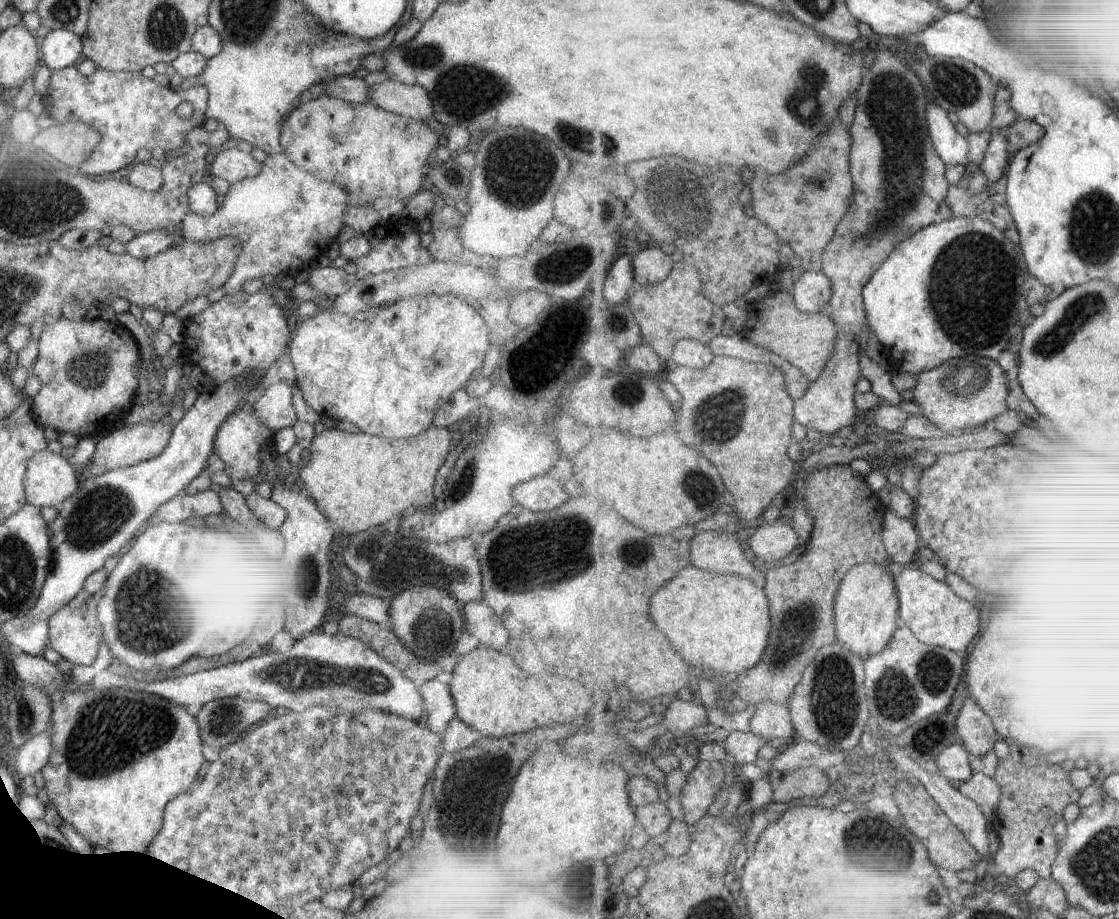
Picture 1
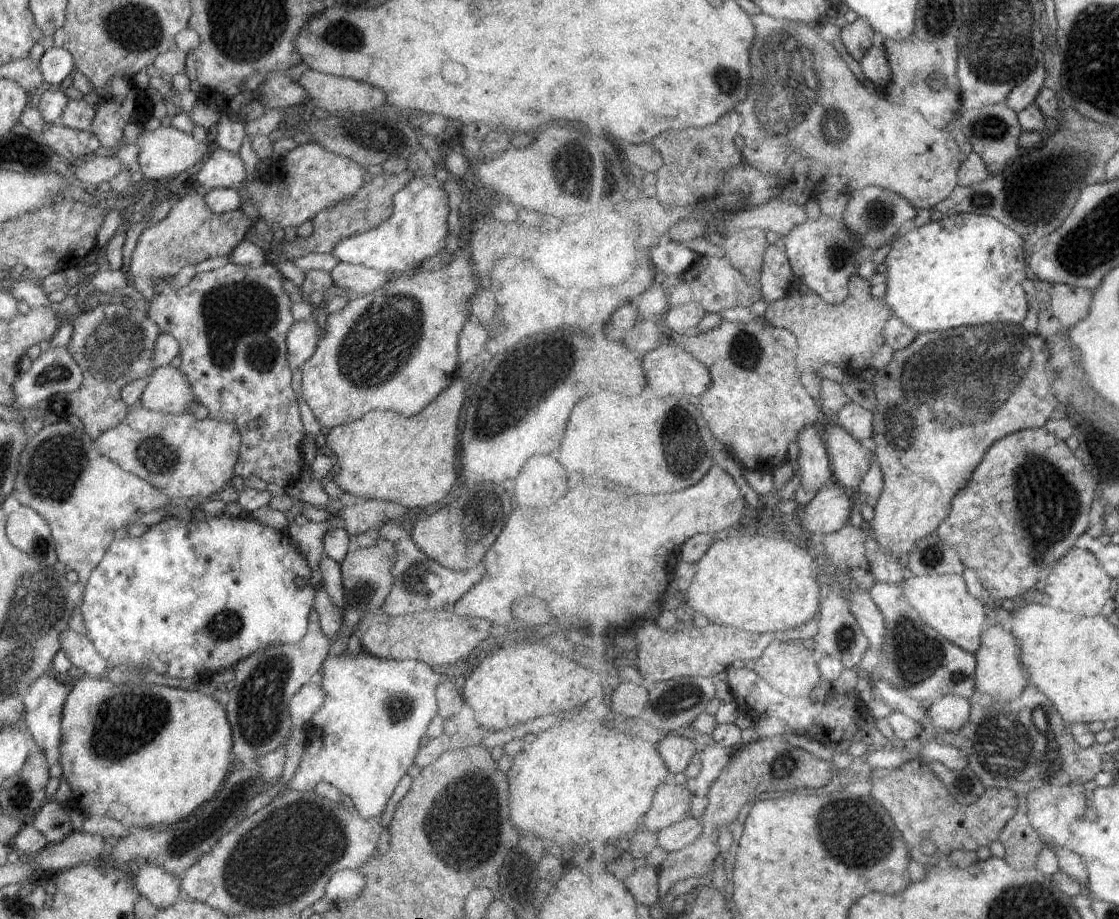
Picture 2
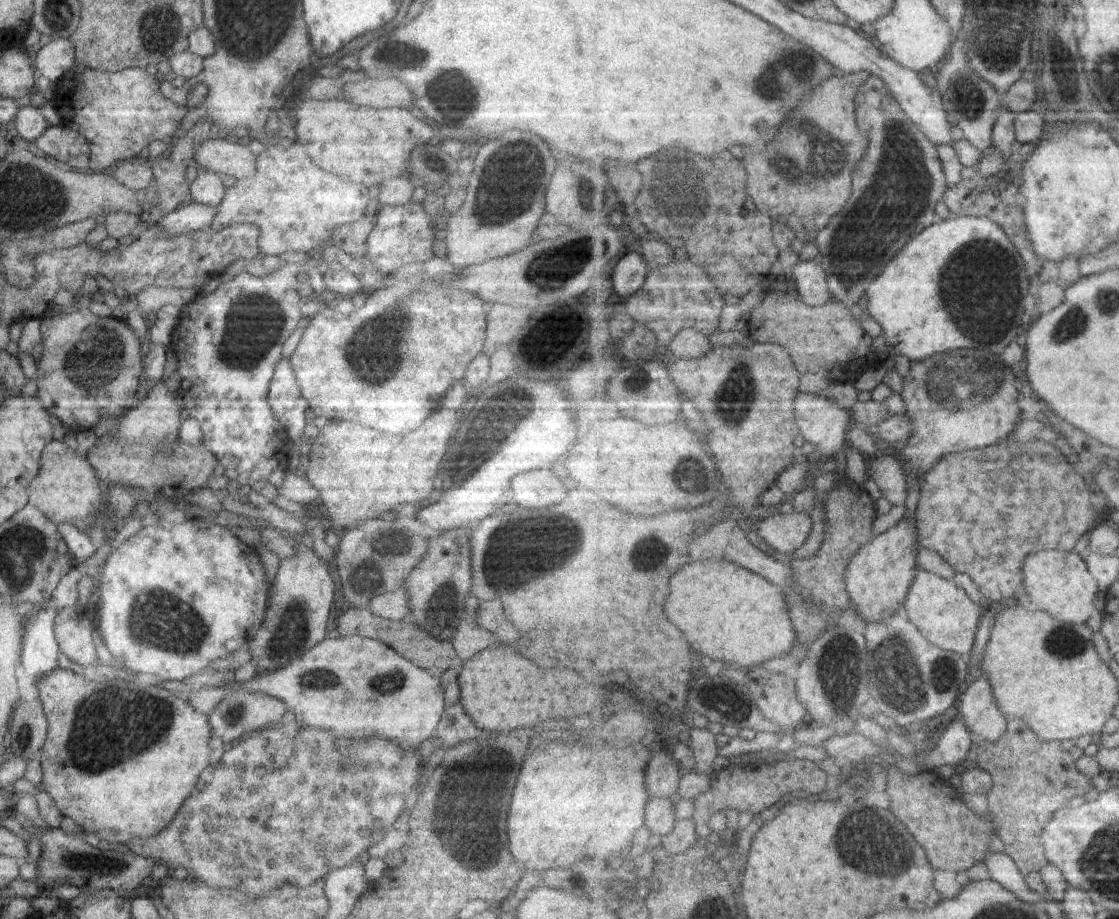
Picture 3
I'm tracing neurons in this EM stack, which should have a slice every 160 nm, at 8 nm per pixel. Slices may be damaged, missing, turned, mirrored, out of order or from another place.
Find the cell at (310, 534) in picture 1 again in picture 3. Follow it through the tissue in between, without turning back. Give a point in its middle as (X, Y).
(300, 596)

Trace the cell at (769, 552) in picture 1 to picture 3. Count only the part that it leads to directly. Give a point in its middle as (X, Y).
(785, 534)

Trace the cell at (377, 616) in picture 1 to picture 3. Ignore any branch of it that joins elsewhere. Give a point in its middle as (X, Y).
(394, 606)

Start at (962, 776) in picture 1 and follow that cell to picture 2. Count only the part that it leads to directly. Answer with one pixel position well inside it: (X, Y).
(952, 713)

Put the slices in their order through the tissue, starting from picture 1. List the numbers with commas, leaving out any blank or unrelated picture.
1, 3, 2

